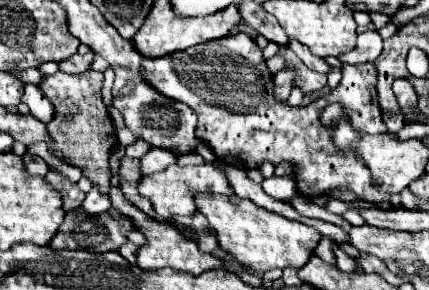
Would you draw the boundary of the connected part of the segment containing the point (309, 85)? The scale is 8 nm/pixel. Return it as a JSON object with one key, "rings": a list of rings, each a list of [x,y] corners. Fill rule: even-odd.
{"rings":[[[280,48],[280,54],[284,54],[286,68],[294,68],[294,80],[292,80],[294,88],[300,88],[304,94],[312,94],[326,86],[326,74],[306,70],[306,66],[296,58],[296,54],[292,54],[292,50]]]}

